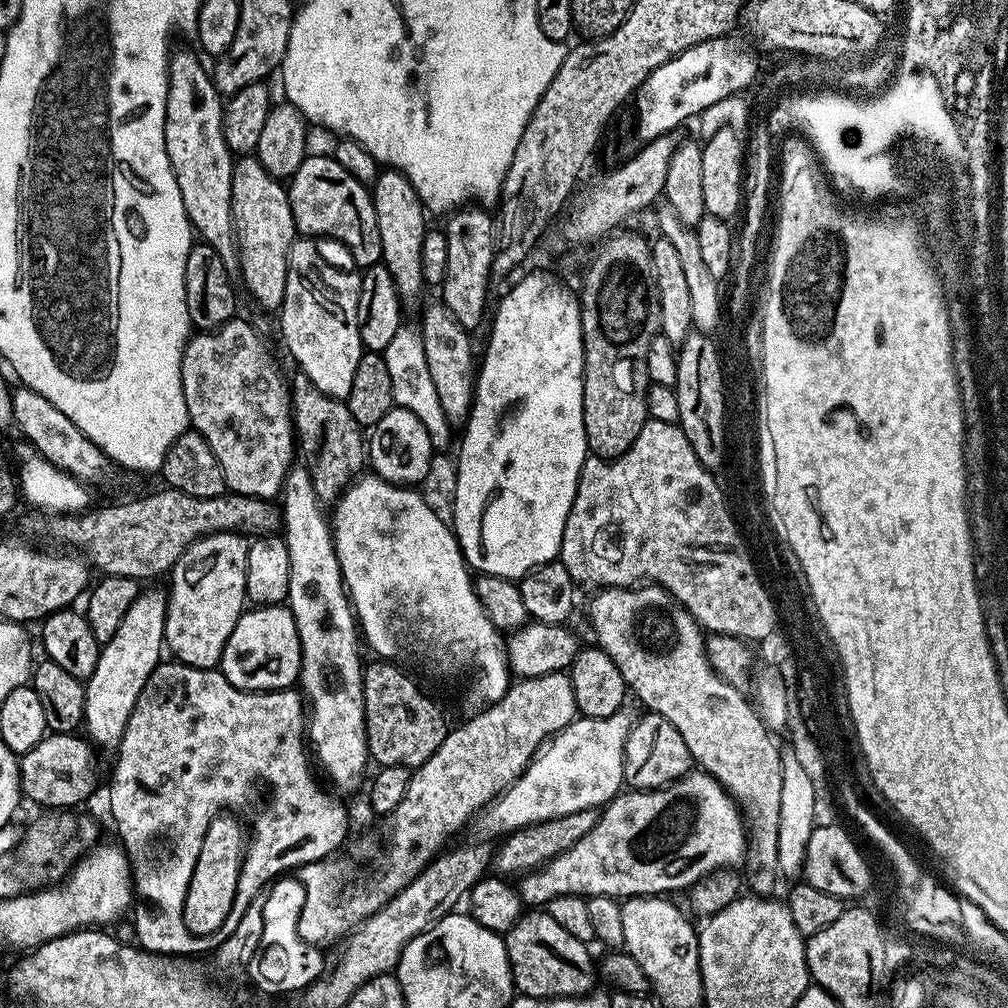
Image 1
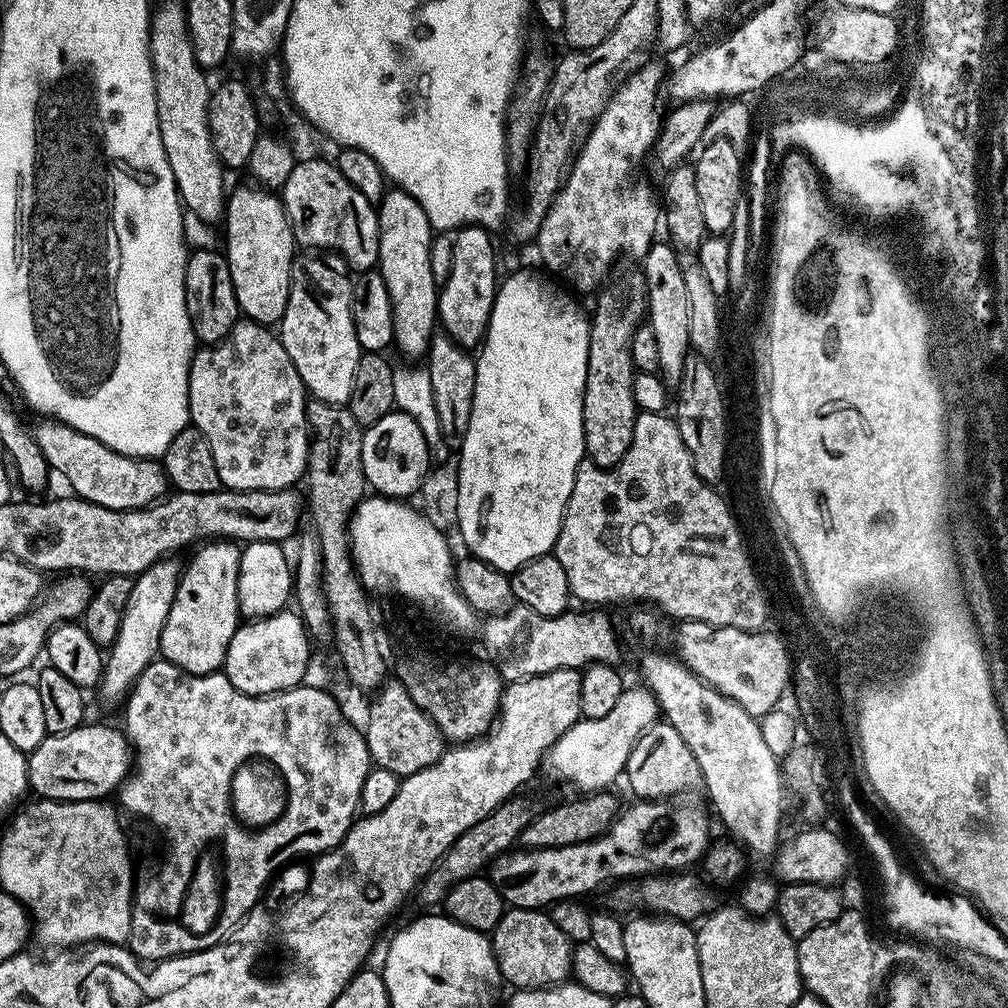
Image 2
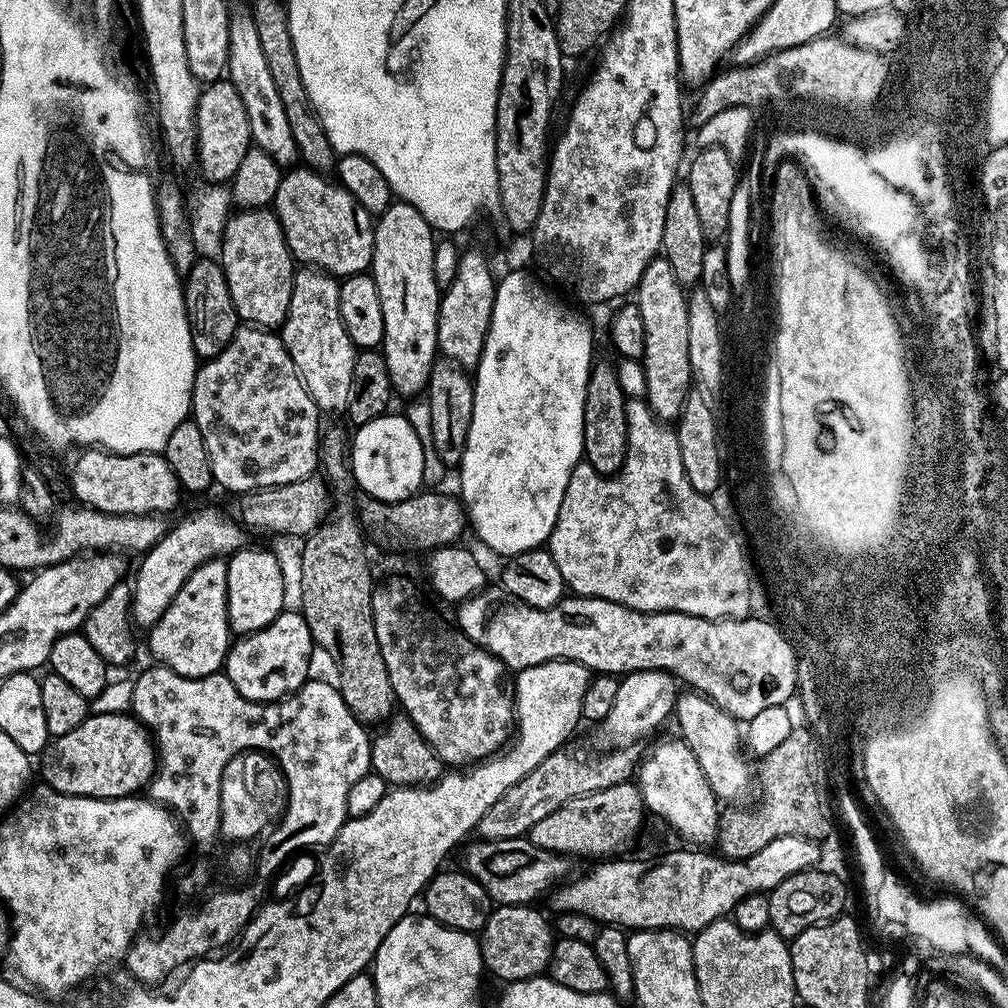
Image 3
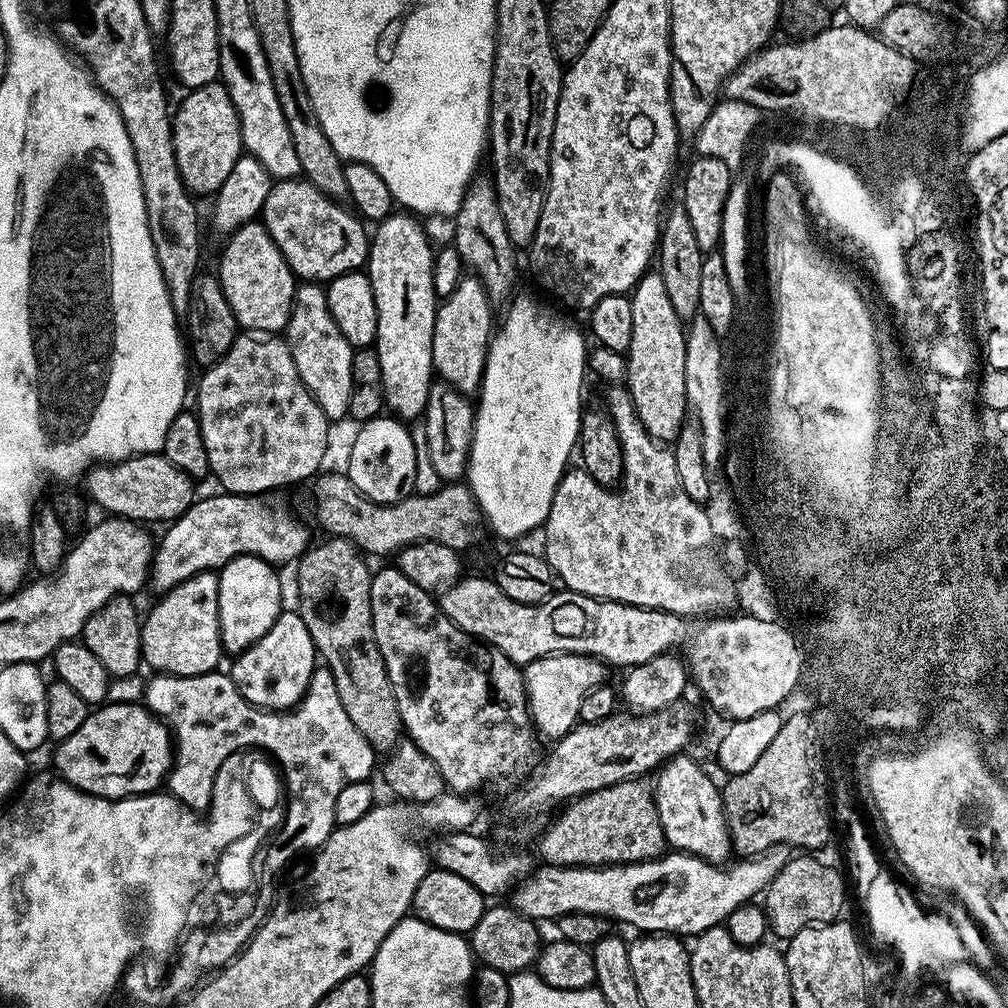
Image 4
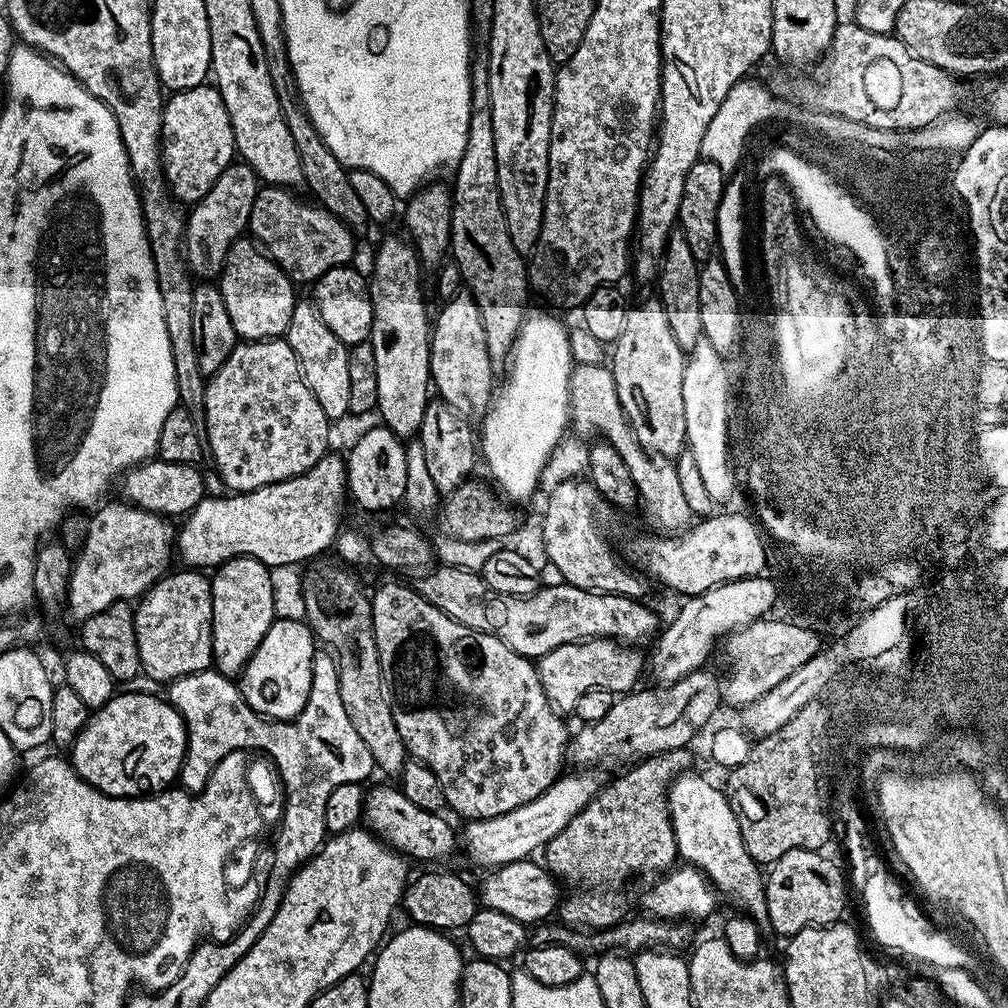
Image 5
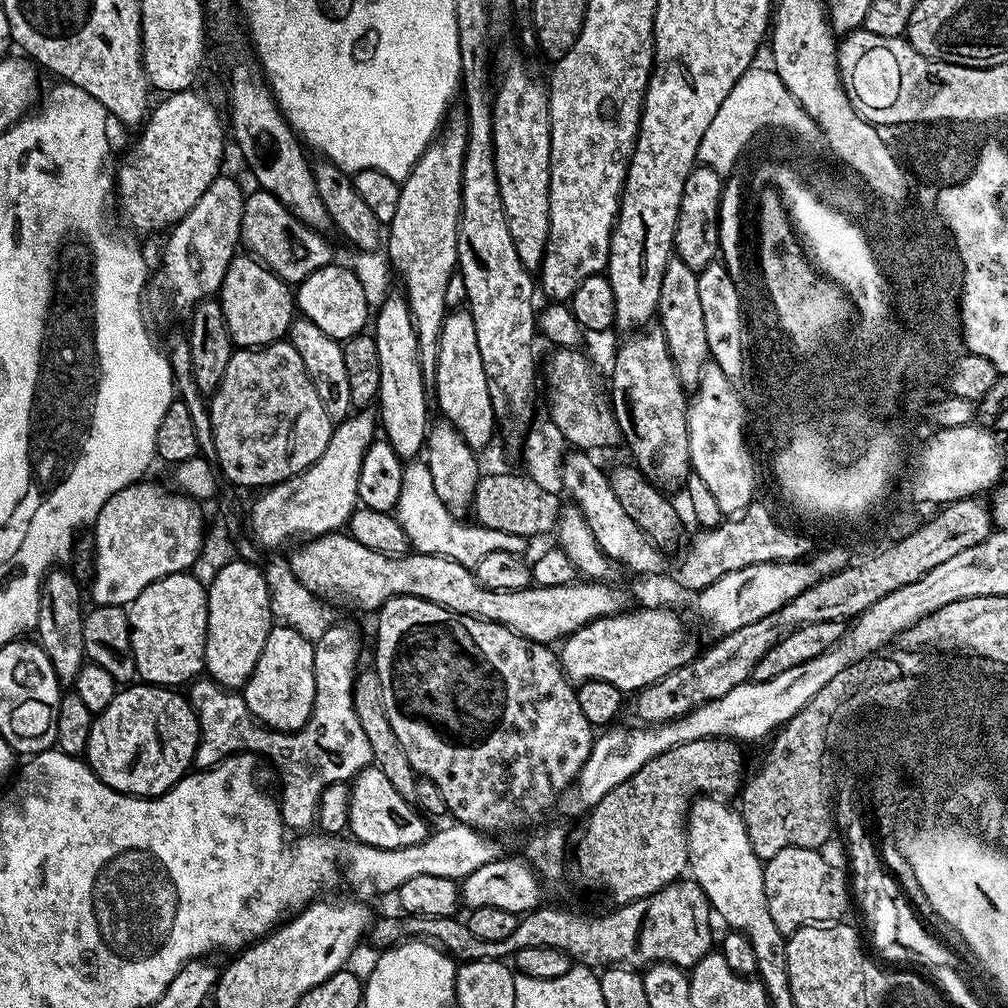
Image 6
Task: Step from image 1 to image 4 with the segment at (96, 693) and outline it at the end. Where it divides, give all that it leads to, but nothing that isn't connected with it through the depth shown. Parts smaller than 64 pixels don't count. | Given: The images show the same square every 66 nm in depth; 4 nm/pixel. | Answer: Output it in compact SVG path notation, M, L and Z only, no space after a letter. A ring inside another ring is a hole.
M219 494L208 496L205 500L197 499L180 517L172 521L163 530L164 537L159 537L152 554L152 566L148 570L148 584L156 594L168 592L183 580L189 580L199 572L219 570L239 556L257 556L270 565L279 566L290 561L299 561L308 551L308 528L300 520L295 520L280 504L271 504L268 498L255 496L238 496L235 494Z

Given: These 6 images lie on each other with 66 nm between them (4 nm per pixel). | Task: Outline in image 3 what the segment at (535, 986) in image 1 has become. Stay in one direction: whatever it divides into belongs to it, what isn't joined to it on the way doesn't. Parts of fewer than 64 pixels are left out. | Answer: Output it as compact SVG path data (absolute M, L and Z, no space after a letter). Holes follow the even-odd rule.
M502 904L493 907L478 939L485 969L503 982L539 977L552 963L554 928L536 906Z

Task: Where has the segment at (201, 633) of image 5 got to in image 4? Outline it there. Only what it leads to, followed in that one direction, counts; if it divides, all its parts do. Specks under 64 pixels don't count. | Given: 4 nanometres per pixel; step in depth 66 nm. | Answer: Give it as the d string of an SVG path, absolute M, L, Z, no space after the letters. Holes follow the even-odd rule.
M215 571L199 572L168 592L143 617L142 660L156 674L197 676L221 667L220 623L218 622L218 582Z

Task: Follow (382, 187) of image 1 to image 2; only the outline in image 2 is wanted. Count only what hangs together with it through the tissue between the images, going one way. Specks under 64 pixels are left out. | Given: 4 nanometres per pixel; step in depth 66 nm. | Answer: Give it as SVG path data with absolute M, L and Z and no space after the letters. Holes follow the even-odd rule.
M395 186L385 191L376 217L380 227L378 271L386 282L390 296L394 348L404 356L423 357L438 328L438 285L434 282L434 274L430 274L430 246L434 229L426 218L426 210L422 210L410 194Z

